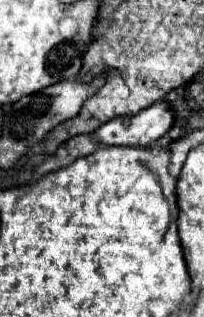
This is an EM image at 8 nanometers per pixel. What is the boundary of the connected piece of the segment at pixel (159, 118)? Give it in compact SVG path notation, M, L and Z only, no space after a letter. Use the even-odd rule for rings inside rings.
M157 101L137 115L115 117L101 125L91 139L103 145L153 147L173 125L173 111L167 101Z

